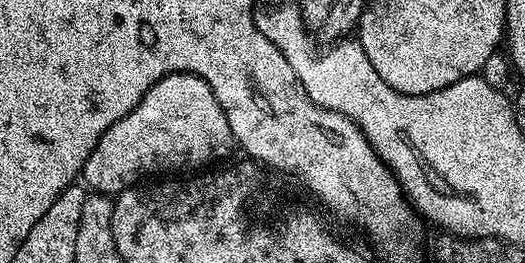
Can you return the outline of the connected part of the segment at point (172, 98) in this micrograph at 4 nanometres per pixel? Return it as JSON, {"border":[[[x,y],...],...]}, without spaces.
{"border":[[[173,73],[172,75],[168,75],[164,79],[157,81],[157,83],[144,95],[144,99],[140,99],[140,103],[136,103],[136,107],[132,107],[132,111],[128,111],[128,115],[124,115],[124,119],[112,123],[112,127],[108,127],[108,131],[104,131],[104,135],[100,135],[100,139],[96,143],[92,155],[88,155],[88,159],[84,163],[80,177],[95,194],[117,195],[123,193],[126,189],[132,188],[133,185],[153,178],[155,175],[173,174],[170,173],[173,169],[182,169],[186,164],[198,165],[194,167],[205,166],[202,164],[204,164],[210,156],[220,156],[229,145],[232,145],[232,138],[230,136],[230,128],[228,127],[228,119],[224,115],[220,103],[216,103],[216,95],[212,95],[212,87],[208,87],[208,83],[204,83],[204,79],[200,79],[191,73]]]}

